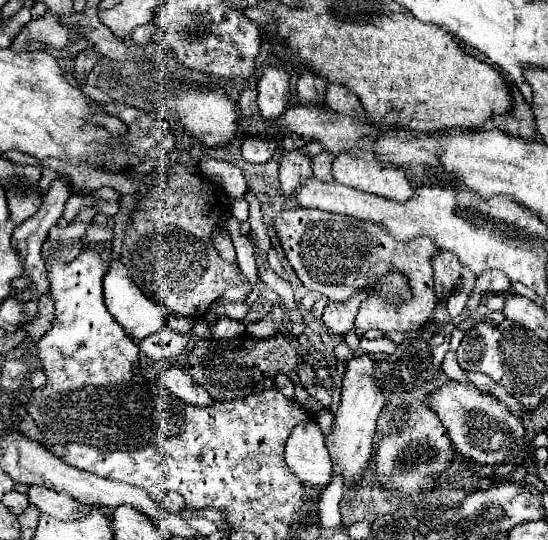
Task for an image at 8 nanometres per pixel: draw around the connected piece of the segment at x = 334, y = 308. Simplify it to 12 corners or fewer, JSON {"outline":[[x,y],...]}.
{"outline":[[367,293],[343,303],[325,305],[323,323],[329,331],[345,335],[353,329],[359,305]]}

